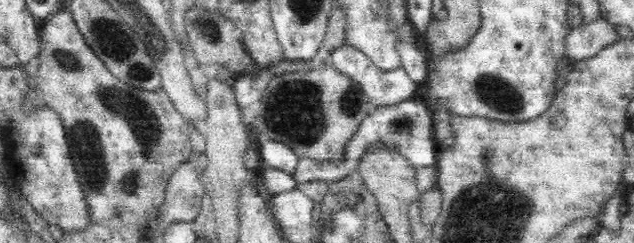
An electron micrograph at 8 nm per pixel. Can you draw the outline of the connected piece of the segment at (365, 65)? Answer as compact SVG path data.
M345 42L331 48L327 56L332 61L332 64L341 70L346 70L352 74L352 78L358 80L365 88L367 96L370 98L372 104L393 104L407 100L409 97L414 97L418 84L408 75L405 67L399 66L397 68L384 71L379 70L372 60L358 47L351 43Z

